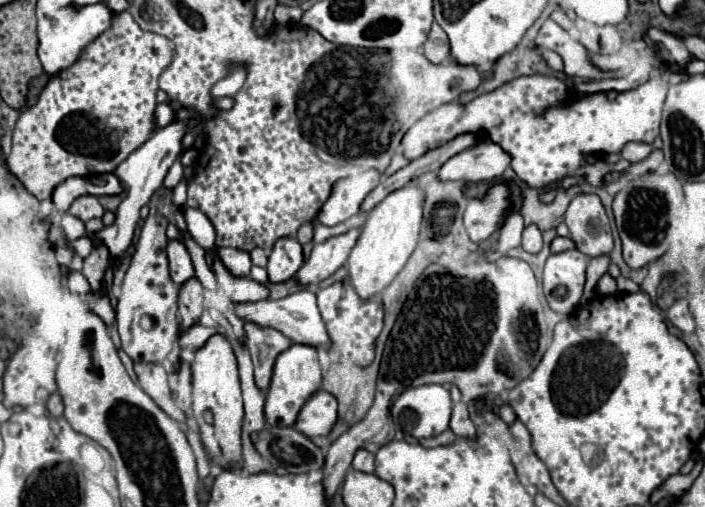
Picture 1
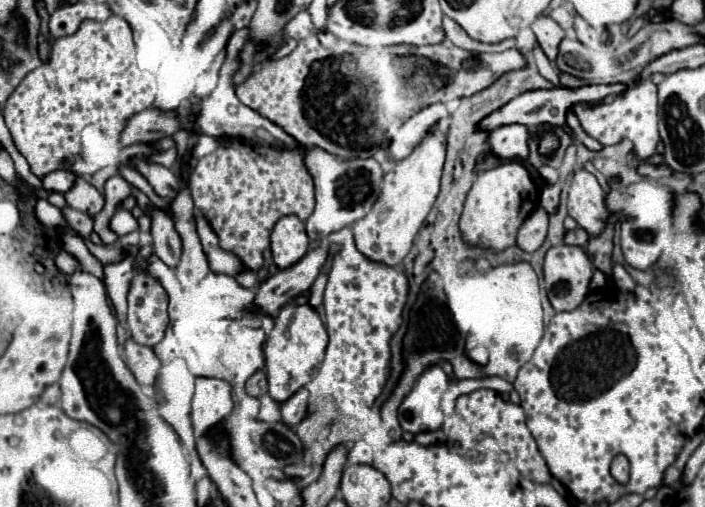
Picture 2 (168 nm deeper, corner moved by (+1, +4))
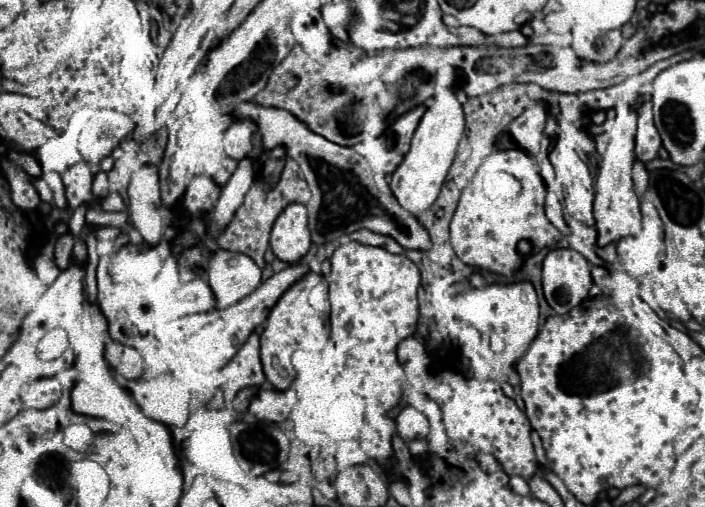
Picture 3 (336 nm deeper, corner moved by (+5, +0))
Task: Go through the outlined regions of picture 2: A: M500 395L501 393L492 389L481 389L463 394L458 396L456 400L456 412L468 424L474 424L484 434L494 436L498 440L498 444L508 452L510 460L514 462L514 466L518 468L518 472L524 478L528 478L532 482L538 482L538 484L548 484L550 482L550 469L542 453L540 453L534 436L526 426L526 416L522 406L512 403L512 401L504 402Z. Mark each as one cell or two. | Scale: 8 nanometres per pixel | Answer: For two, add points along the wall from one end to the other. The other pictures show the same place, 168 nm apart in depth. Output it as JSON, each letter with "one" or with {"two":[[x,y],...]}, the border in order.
{"A":"one"}

